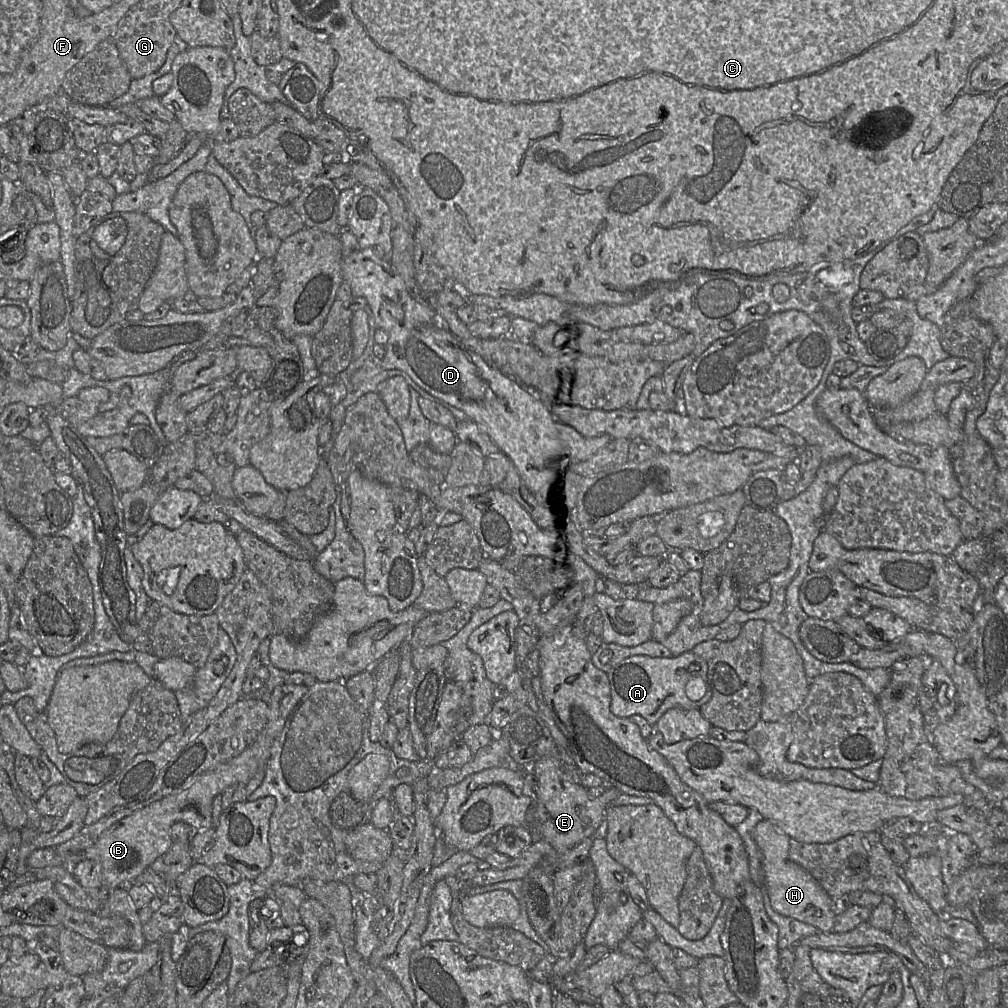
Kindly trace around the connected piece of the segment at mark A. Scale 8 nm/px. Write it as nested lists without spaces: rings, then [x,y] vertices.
[[[692,651],[671,657],[630,656],[607,673],[611,712],[617,717],[626,718],[638,714],[651,725],[656,725],[659,718],[671,708],[699,709],[712,696],[707,671],[706,660]]]

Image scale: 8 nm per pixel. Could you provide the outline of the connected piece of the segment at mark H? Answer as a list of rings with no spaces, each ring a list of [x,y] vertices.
[[[764,819],[755,826],[754,840],[762,855],[765,886],[772,908],[783,916],[815,926],[821,933],[832,932],[836,919],[831,910],[832,898],[808,871],[790,859],[790,837]]]

